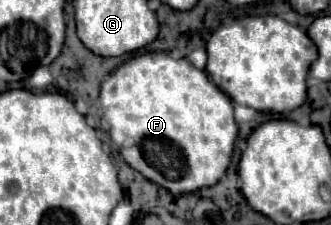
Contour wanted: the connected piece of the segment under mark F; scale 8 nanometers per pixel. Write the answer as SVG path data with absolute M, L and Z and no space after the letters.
M166 51L142 53L122 63L100 87L100 105L110 125L110 139L118 147L122 159L152 183L182 195L214 185L230 163L238 127L228 95L224 95L204 71L192 67L186 59L172 59Z

